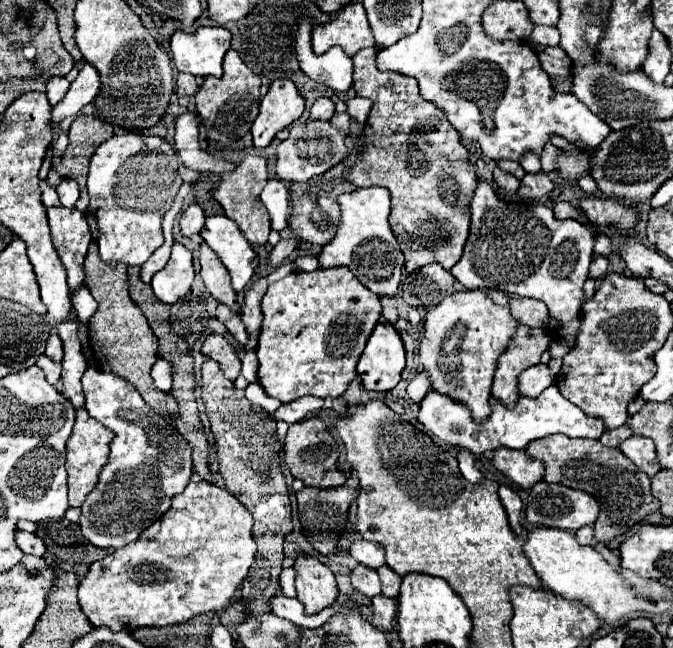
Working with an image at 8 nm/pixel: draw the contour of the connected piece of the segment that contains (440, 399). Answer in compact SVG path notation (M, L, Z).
M556 385L546 387L536 399L518 397L518 401L512 409L506 407L502 401L494 399L494 411L482 423L474 423L472 413L464 403L454 401L438 391L428 391L424 401L420 403L418 421L428 431L432 431L440 441L444 441L452 447L456 447L456 445L466 447L474 455L480 455L488 449L496 449L500 445L510 447L510 449L524 449L530 441L552 435L552 433L564 433L568 437L592 437L592 439L598 439L604 433L602 421L598 421L596 417L588 417L580 407L576 407L568 399L564 399L560 395L560 391L556 389Z

